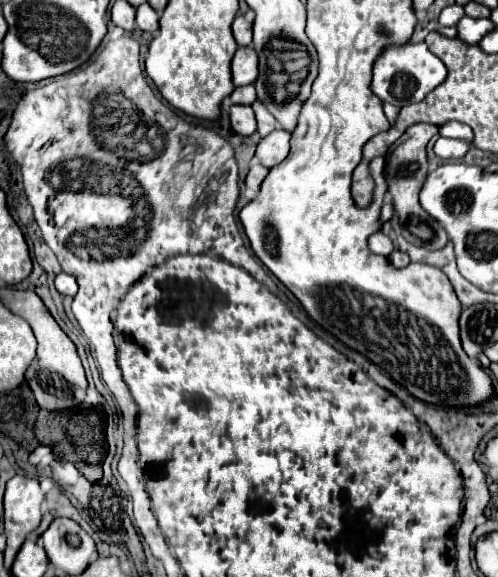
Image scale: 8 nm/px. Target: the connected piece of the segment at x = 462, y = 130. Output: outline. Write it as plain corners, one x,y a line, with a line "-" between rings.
456,121
442,125
442,127
440,127
440,135
442,135
442,137
450,137
450,139
470,141
470,145
472,145
472,137
474,137
474,133
472,133
472,129
470,129
468,125
456,123

